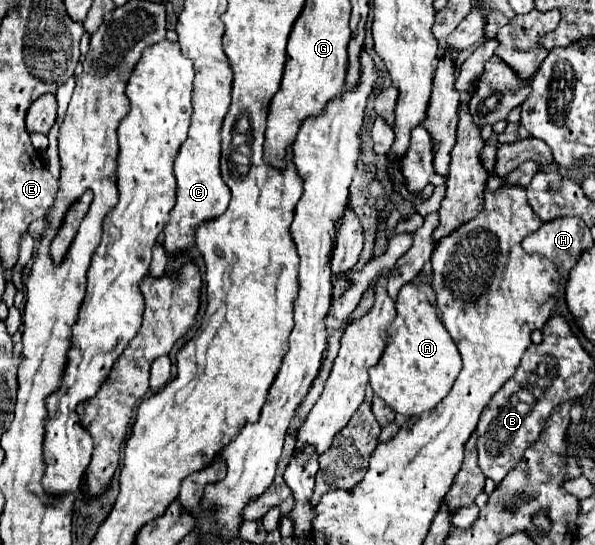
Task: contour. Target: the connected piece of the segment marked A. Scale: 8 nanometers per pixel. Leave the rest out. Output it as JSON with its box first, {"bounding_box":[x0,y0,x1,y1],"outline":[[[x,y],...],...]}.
{"bounding_box":[369,283,461,417],"outline":[[[411,283],[403,285],[397,295],[397,317],[389,331],[391,339],[387,341],[387,349],[383,351],[381,361],[369,371],[369,383],[375,395],[395,413],[407,417],[431,411],[451,391],[461,371],[461,355],[453,339],[447,335],[447,329],[427,295]]]}

